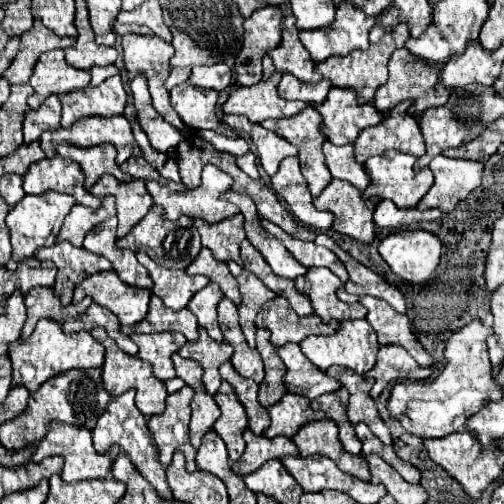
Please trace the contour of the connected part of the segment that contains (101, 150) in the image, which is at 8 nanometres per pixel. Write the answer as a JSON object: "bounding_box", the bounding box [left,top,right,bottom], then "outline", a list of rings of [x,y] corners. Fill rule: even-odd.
{"bounding_box":[57,142,133,190],"outline":[[[61,142],[57,146],[57,154],[61,156],[69,156],[71,160],[75,160],[83,172],[85,172],[85,188],[89,190],[103,174],[111,174],[121,182],[129,182],[133,180],[133,176],[121,172],[121,168],[115,162],[115,146],[105,142],[93,148],[77,148],[73,144],[65,144]]]}

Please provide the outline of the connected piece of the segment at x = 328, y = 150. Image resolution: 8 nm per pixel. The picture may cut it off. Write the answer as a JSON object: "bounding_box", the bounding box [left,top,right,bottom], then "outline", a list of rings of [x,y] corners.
{"bounding_box":[323,142,369,190],"outline":[[[325,142],[323,152],[325,152],[325,160],[333,178],[349,180],[359,190],[365,190],[369,186],[369,174],[365,172],[365,164],[355,160],[351,144],[335,146],[331,142]]]}

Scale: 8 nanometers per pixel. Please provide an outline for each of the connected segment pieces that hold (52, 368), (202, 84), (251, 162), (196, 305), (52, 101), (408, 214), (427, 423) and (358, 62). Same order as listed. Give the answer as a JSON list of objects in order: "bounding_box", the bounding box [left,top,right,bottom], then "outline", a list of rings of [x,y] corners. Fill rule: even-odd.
[{"bounding_box":[9,320,105,392],"outline":[[[39,320],[33,334],[27,340],[15,340],[9,348],[9,356],[13,362],[13,384],[23,384],[29,392],[35,392],[43,382],[51,376],[71,370],[71,368],[97,368],[103,366],[105,348],[99,340],[91,336],[91,332],[75,332],[65,334],[55,320]]]},{"bounding_box":[189,64,233,92],"outline":[[[227,64],[197,66],[197,68],[193,68],[189,82],[197,88],[211,88],[211,90],[221,92],[233,82],[233,70]]]},{"bounding_box":[237,152,259,178],"outline":[[[249,152],[249,154],[245,154],[245,156],[239,156],[239,158],[237,158],[237,166],[239,166],[245,174],[249,174],[251,178],[259,178],[259,170],[257,170],[257,162],[255,162],[255,154],[253,154],[253,152]]]},{"bounding_box":[187,282,223,342],"outline":[[[211,282],[203,290],[199,290],[187,304],[187,308],[197,316],[199,326],[205,328],[209,336],[217,342],[223,342],[223,334],[217,324],[217,304],[221,298],[223,298],[221,288],[215,282]]]},{"bounding_box":[23,96,61,144],"outline":[[[49,96],[37,110],[27,110],[23,122],[25,144],[37,140],[43,130],[59,128],[59,120],[61,120],[61,102],[57,96]]]},{"bounding_box":[375,200,443,228],"outline":[[[383,200],[381,204],[377,204],[375,208],[375,224],[379,228],[403,228],[403,226],[411,226],[415,222],[423,222],[423,220],[437,220],[441,218],[443,212],[433,208],[433,210],[417,210],[417,208],[397,208],[391,200]]]},{"bounding_box":[389,320,501,438],"outline":[[[473,320],[457,330],[445,348],[447,366],[433,382],[395,384],[389,400],[391,416],[397,418],[407,432],[421,438],[441,438],[465,430],[469,416],[477,414],[487,402],[501,400],[501,386],[495,382],[487,354],[487,338],[491,334],[493,328],[485,326],[481,320]]]},{"bounding_box":[317,24,409,104],"outline":[[[397,24],[393,28],[393,32],[387,32],[377,44],[371,44],[367,50],[349,52],[349,56],[331,56],[329,60],[323,60],[321,64],[317,64],[317,70],[323,74],[323,78],[331,80],[333,86],[355,88],[359,104],[373,102],[375,90],[381,84],[385,84],[385,80],[387,80],[387,62],[389,62],[389,56],[393,54],[393,50],[401,48],[407,38],[409,38],[409,28],[405,28],[405,24]]]}]

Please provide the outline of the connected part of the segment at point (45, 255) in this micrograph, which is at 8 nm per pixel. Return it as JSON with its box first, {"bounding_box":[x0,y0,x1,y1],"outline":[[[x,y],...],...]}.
{"bounding_box":[35,242,113,304],"outline":[[[59,242],[49,248],[39,248],[35,252],[39,260],[53,260],[57,266],[57,280],[55,280],[55,294],[61,298],[61,304],[71,304],[73,288],[87,278],[89,274],[113,268],[109,260],[101,254],[85,252],[83,248],[75,248],[69,242]]]}

